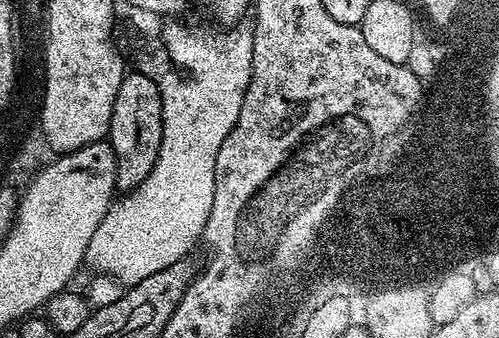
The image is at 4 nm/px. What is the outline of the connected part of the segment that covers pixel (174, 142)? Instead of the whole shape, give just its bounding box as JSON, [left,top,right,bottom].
[87,53,252,285]

